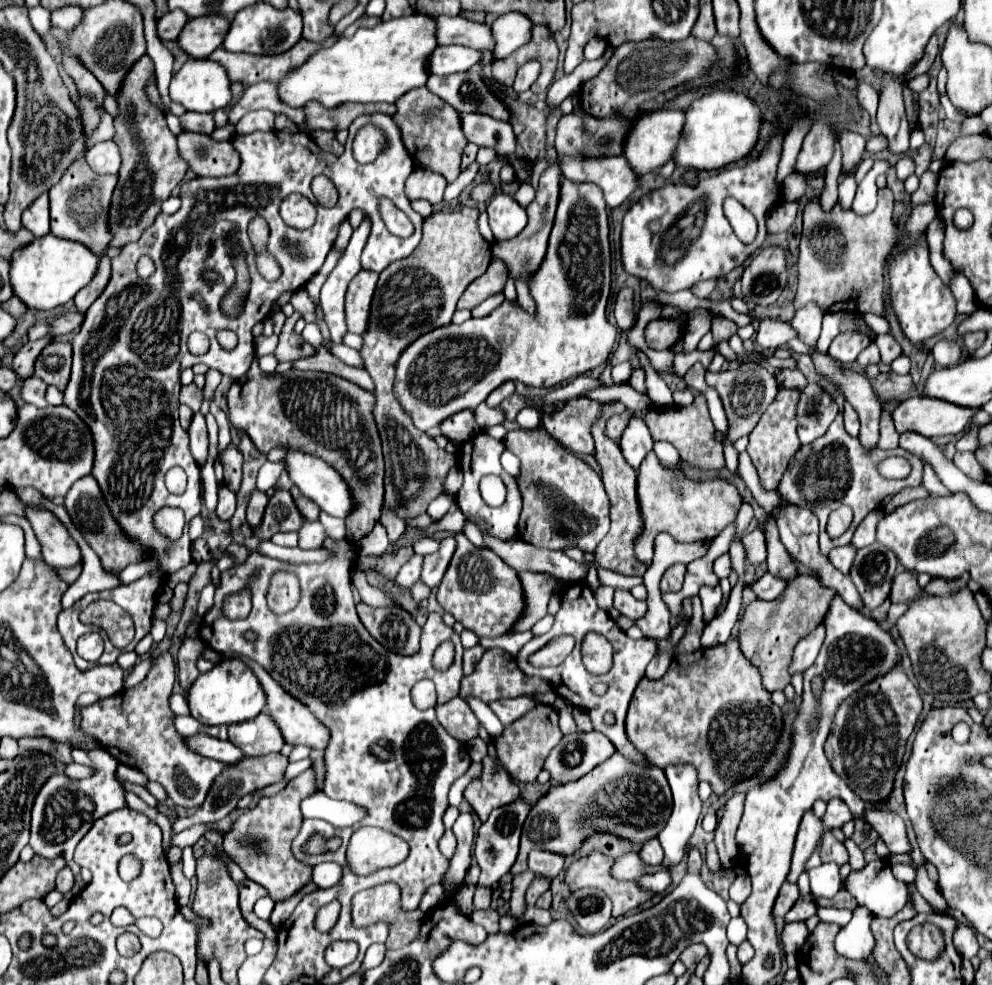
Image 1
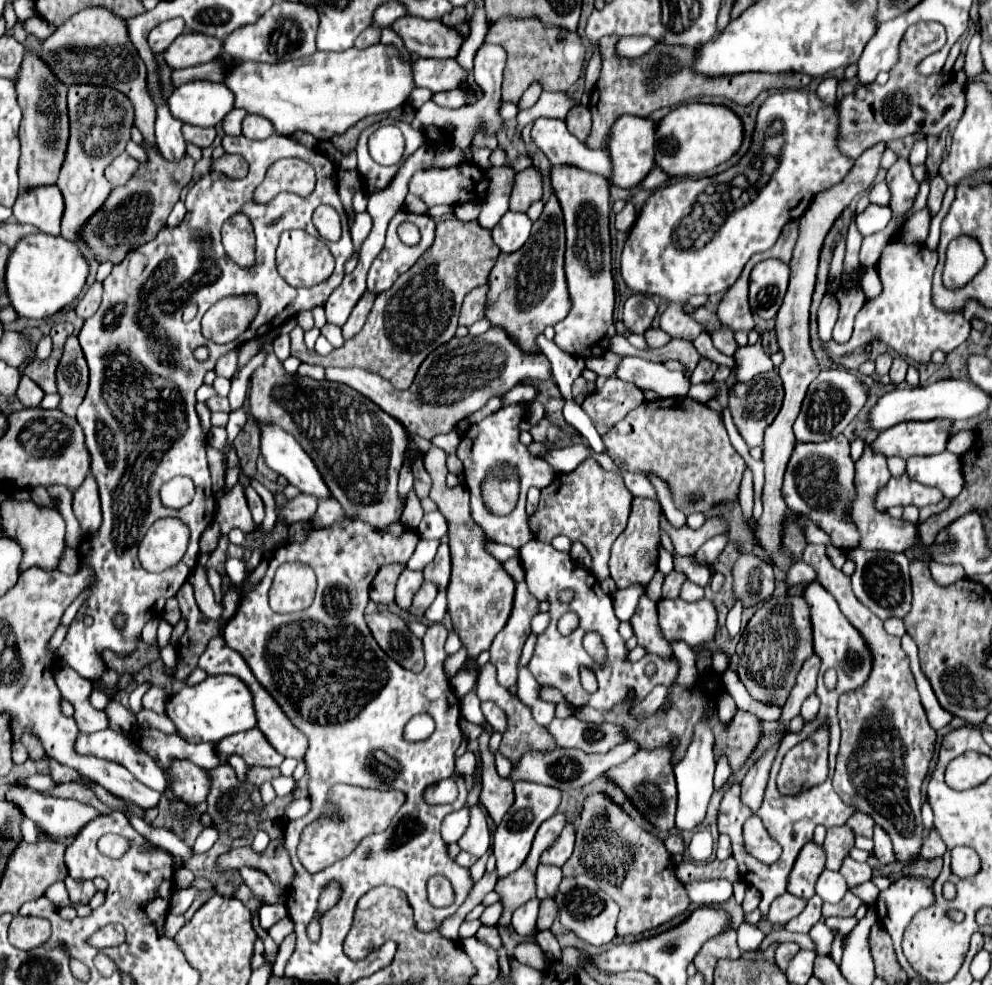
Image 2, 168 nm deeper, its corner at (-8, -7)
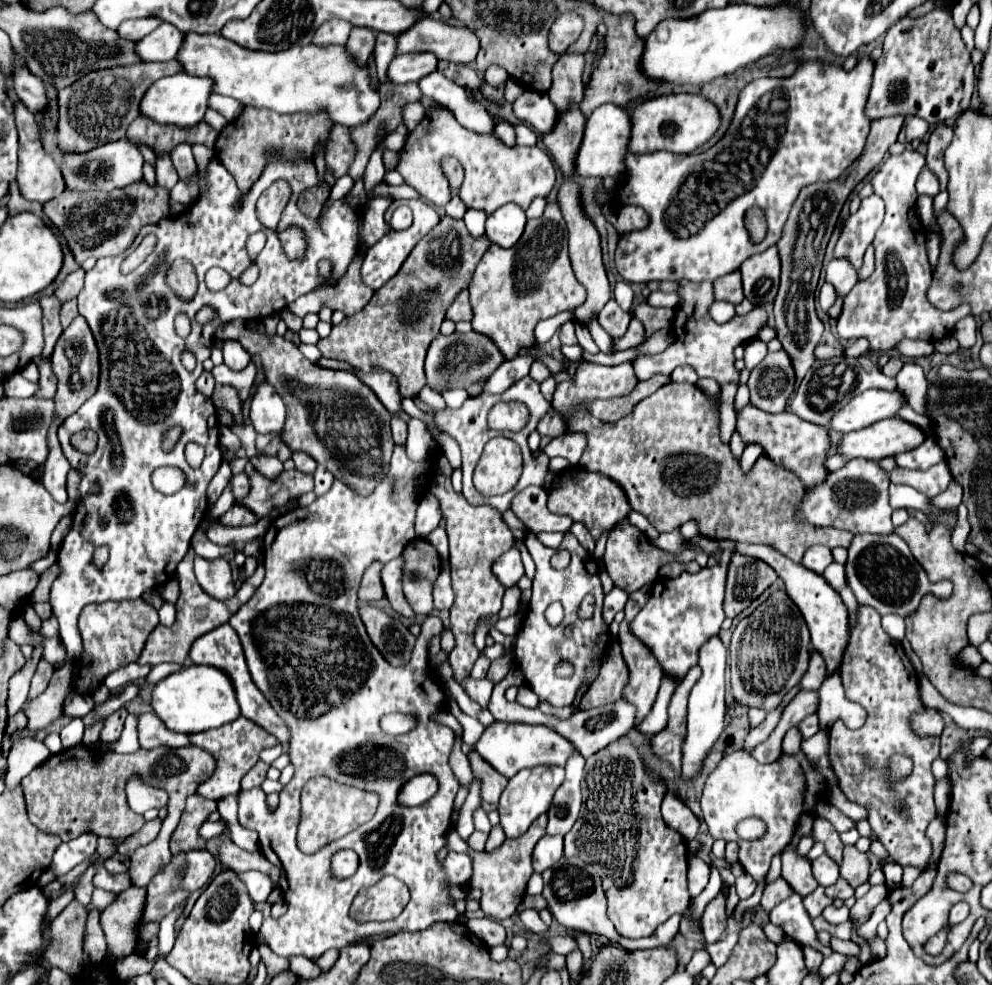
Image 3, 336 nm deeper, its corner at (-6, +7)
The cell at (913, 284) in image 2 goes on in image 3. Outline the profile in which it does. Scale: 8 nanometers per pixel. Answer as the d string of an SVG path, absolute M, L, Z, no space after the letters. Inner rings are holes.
M891 155L873 177L873 189L885 201L885 221L879 227L875 247L875 271L869 279L859 281L845 297L843 313L837 321L841 341L867 337L873 351L893 351L899 341L939 341L947 337L955 323L969 315L969 309L941 311L933 307L925 291L931 283L931 265L926 249L926 233L915 211L915 181L925 167L923 155Z

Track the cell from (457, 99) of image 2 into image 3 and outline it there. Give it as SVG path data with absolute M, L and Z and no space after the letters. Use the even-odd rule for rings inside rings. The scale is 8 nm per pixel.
M439 71L423 77L419 87L425 97L435 99L437 103L451 109L456 120L466 129L478 134L488 134L493 131L494 123L480 97L473 91L455 85Z

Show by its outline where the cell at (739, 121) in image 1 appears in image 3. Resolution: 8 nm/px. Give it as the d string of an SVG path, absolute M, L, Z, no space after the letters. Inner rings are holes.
M679 93L679 95L663 95L641 103L637 109L631 111L633 131L629 141L631 153L683 153L689 155L705 141L709 141L717 129L721 127L721 113L719 109L701 93Z

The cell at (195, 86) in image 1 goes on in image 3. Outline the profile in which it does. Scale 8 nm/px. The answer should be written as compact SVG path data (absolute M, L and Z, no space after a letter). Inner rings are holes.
M177 73L171 77L163 77L151 85L141 101L141 115L151 117L159 123L171 123L177 127L193 127L203 121L203 115L209 107L209 97L213 95L215 81L211 77L193 77L187 73Z

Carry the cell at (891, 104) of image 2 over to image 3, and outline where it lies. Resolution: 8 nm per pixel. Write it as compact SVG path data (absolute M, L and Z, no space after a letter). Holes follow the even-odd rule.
M933 9L923 17L903 17L887 31L883 55L875 63L865 115L869 121L891 115L915 115L931 125L937 125L967 111L973 91L975 71L971 55L967 53L949 13Z

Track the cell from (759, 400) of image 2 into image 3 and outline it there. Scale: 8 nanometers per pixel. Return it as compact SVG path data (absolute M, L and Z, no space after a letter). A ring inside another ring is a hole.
M775 351L751 371L747 381L751 391L751 405L765 413L781 413L787 409L789 397L795 393L795 377L787 353Z

